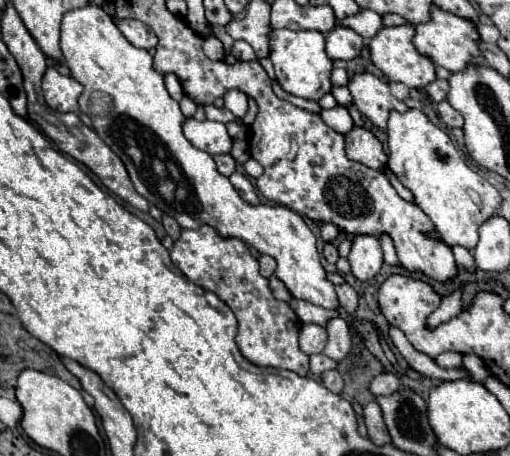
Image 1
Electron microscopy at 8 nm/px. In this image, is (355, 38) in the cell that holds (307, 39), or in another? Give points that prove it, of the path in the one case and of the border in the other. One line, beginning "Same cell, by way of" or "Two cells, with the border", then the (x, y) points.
Two cells, with the border (325, 35), (326, 52), (328, 53), (328, 56), (337, 63)

